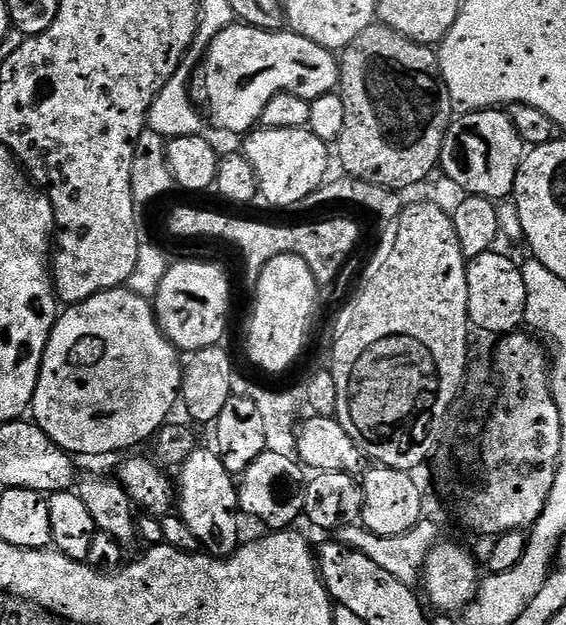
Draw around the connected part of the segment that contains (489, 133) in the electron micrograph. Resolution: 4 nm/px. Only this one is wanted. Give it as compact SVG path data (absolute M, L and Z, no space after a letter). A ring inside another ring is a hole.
M500 109L469 111L461 116L461 119L459 116L448 130L444 151L440 155L442 171L448 174L450 182L457 183L468 195L477 195L493 201L507 200L515 192L516 178L526 154L526 144L522 141L518 129L512 124L512 118Z

